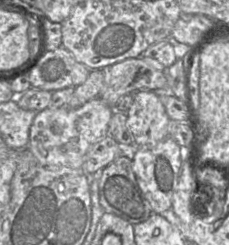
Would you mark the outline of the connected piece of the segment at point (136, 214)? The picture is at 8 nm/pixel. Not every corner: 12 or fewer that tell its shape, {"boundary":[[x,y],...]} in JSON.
{"boundary":[[121,156],[98,174],[99,201],[132,225],[153,213]]}

